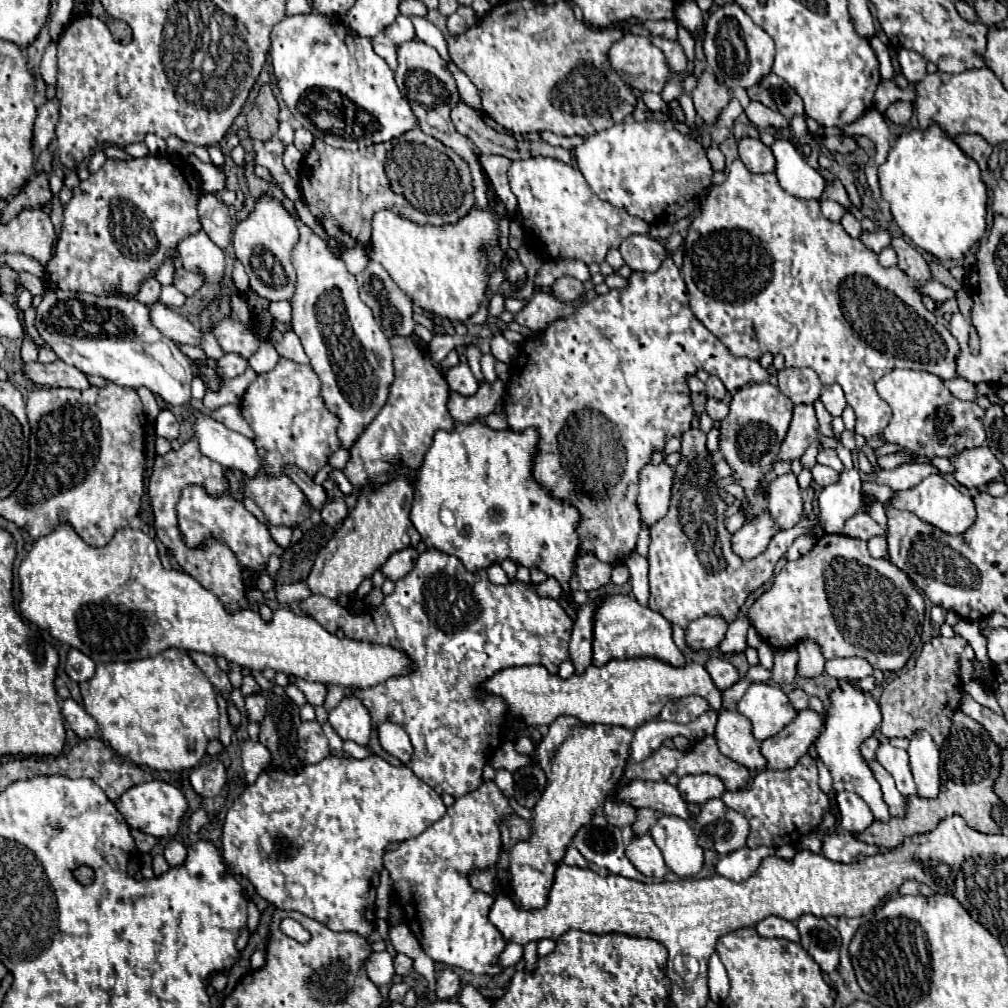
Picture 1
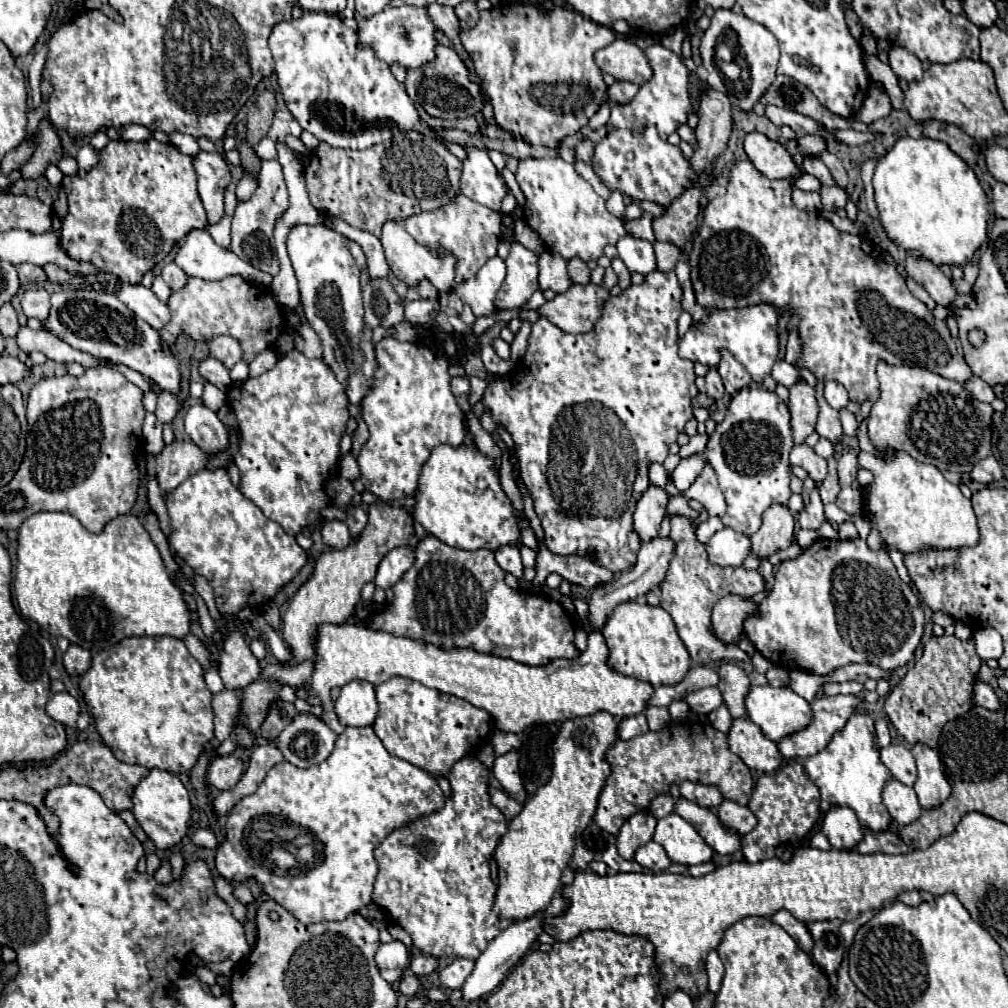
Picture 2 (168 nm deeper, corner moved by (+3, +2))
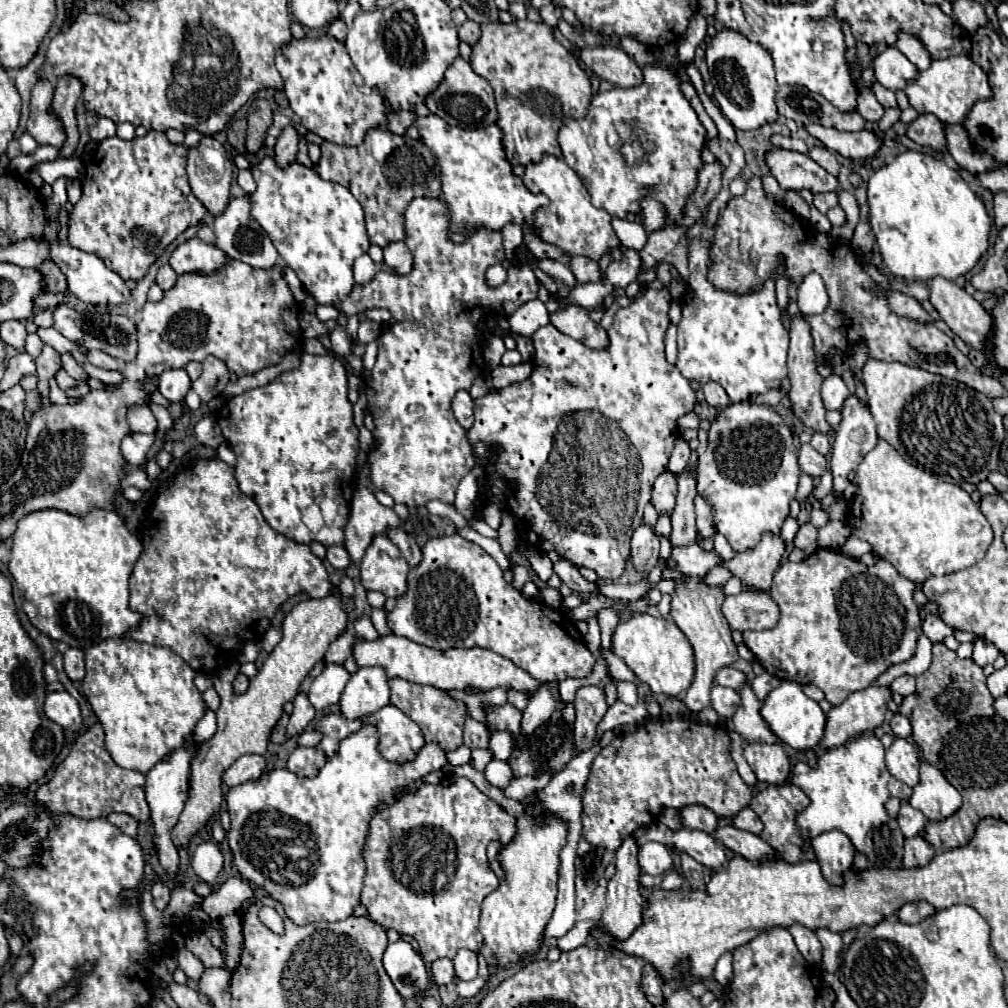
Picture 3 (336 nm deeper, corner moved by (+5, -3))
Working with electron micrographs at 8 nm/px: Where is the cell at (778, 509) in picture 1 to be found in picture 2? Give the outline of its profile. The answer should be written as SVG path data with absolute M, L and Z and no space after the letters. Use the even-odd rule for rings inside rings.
M771 505L763 513L763 525L751 535L751 551L761 559L779 549L787 549L793 543L795 517L787 505Z

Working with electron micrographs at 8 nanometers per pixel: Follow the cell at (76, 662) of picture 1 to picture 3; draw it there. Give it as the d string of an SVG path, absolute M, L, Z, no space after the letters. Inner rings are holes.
M67 648L63 654L63 666L65 666L67 676L73 682L83 680L83 676L85 676L85 654L83 654L83 650Z

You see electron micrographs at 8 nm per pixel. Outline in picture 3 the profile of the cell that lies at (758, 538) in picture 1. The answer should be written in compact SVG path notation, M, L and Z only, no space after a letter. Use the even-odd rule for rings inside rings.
M687 544L687 546L673 546L671 556L673 570L677 570L681 576L689 578L701 578L705 576L713 566L721 564L717 552L705 552L699 544Z

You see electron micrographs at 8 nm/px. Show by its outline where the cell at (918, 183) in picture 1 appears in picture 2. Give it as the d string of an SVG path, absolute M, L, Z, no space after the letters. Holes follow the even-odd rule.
M901 137L889 149L889 153L877 161L873 173L873 189L881 223L889 239L897 241L903 249L919 251L925 259L935 265L963 265L987 239L987 195L979 185L975 171L963 159L959 159L959 155L955 155L943 141L935 141L929 137Z

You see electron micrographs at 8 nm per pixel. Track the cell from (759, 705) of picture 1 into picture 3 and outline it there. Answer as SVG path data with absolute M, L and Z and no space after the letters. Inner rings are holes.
M783 680L781 686L775 688L767 696L767 700L763 702L763 708L761 708L761 716L765 718L769 728L775 732L775 736L783 744L787 744L795 750L817 748L825 734L825 722L827 722L825 712L821 710L821 706L815 700L811 700L803 694L803 690L797 682L791 682L791 680Z

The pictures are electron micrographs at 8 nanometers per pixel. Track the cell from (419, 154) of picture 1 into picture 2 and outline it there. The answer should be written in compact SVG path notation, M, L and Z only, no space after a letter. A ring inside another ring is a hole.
M411 131L403 141L393 141L391 151L373 145L363 151L335 149L319 143L305 163L305 181L311 205L323 217L337 217L351 227L381 235L381 225L389 219L405 221L423 211L445 207L461 193L463 163L437 139Z

